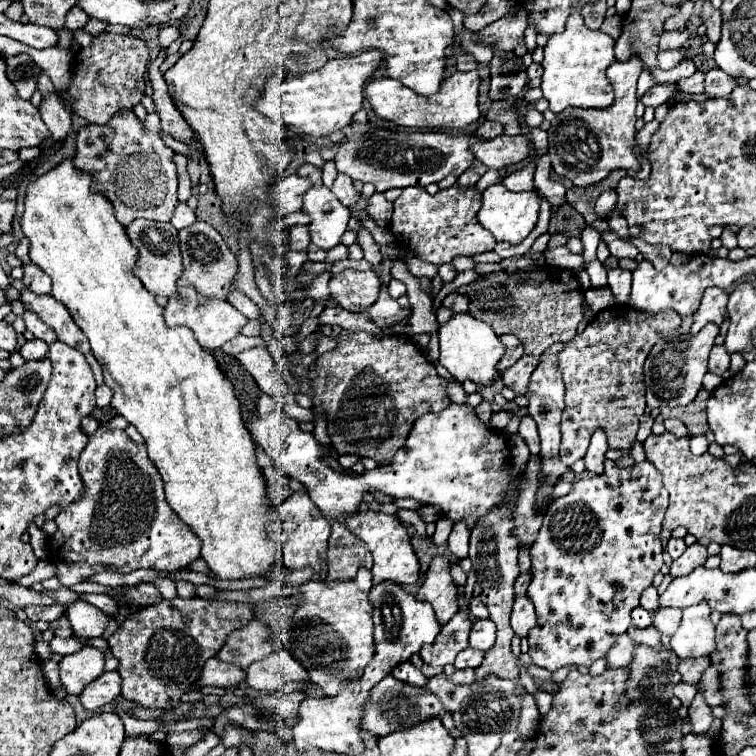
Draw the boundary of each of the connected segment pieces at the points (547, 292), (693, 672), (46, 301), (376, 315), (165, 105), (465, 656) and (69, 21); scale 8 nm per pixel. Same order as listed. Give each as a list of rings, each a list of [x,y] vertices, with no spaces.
[[[537,266],[533,270],[507,274],[487,274],[467,286],[469,312],[477,320],[489,324],[497,336],[515,334],[525,344],[523,358],[503,372],[503,382],[517,396],[527,394],[529,376],[537,368],[541,354],[555,342],[569,342],[583,320],[583,290],[567,270],[553,266]]]
[[[687,658],[687,660],[681,660],[679,674],[687,684],[695,684],[697,686],[699,680],[701,680],[701,674],[705,672],[705,668],[709,664],[711,664],[709,658]]]
[[[23,288],[21,290],[21,302],[23,302],[25,310],[35,312],[47,326],[55,328],[61,342],[69,344],[71,348],[75,348],[83,354],[87,354],[91,350],[87,344],[87,338],[79,330],[79,326],[73,322],[67,308],[61,302],[57,302],[53,296],[49,296],[49,294],[37,296],[35,292]]]
[[[383,286],[381,288],[381,294],[379,294],[379,300],[367,310],[367,316],[377,324],[377,326],[383,326],[383,324],[397,324],[397,322],[403,322],[411,316],[411,308],[409,306],[399,306],[397,300],[393,300],[389,294],[387,294],[387,288]]]
[[[161,48],[159,56],[151,62],[149,66],[149,80],[153,86],[153,100],[155,100],[155,112],[161,120],[161,128],[163,132],[175,136],[175,138],[183,138],[183,140],[193,140],[191,138],[191,128],[187,128],[187,122],[183,120],[183,116],[179,116],[179,110],[175,110],[171,96],[167,92],[167,84],[165,78],[159,70],[159,66],[163,64],[163,60],[167,58],[167,50]]]
[[[465,648],[463,652],[459,652],[457,660],[455,660],[455,668],[477,668],[481,666],[481,660],[483,660],[485,652],[481,650],[475,650],[475,648]]]
[[[73,6],[65,18],[65,28],[67,30],[81,30],[87,24],[87,20],[89,20],[89,16],[79,6]]]

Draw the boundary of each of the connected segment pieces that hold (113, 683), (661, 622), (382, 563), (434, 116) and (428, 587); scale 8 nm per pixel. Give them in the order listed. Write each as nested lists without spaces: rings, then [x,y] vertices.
[[[103,672],[93,680],[79,696],[85,710],[95,712],[97,708],[113,702],[121,694],[121,676],[117,672]]]
[[[661,608],[655,616],[653,616],[653,624],[661,634],[675,634],[679,624],[681,624],[681,610],[675,608]]]
[[[357,512],[353,516],[347,516],[347,528],[361,538],[365,544],[369,544],[369,550],[373,554],[373,584],[391,580],[395,584],[415,584],[419,580],[421,564],[413,550],[411,538],[407,528],[399,522],[397,516],[389,516],[383,512]]]
[[[459,72],[451,78],[445,78],[439,92],[435,96],[419,96],[411,92],[409,88],[403,88],[397,80],[391,78],[379,78],[371,80],[365,86],[365,96],[373,108],[373,112],[381,118],[387,120],[395,126],[401,128],[415,128],[415,130],[439,130],[439,128],[467,128],[469,124],[477,122],[481,112],[477,106],[477,92],[479,88],[479,72]]]
[[[435,556],[423,586],[419,590],[419,594],[415,596],[417,600],[429,602],[437,614],[437,620],[441,624],[447,624],[459,610],[459,602],[457,602],[457,584],[453,582],[453,576],[449,572],[449,558],[447,556]]]

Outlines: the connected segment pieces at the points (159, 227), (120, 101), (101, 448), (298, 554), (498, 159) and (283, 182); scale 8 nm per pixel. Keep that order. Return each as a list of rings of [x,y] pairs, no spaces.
[[[133,220],[131,224],[125,226],[125,232],[131,240],[131,244],[139,250],[137,264],[135,264],[135,276],[143,282],[143,286],[155,294],[155,296],[165,296],[171,298],[171,294],[177,292],[175,280],[183,272],[181,264],[181,252],[179,252],[179,240],[177,240],[177,230],[169,222],[151,222],[151,220]]]
[[[101,32],[93,36],[91,46],[81,48],[75,54],[73,80],[67,90],[69,98],[63,98],[65,106],[87,120],[89,124],[107,124],[119,110],[133,110],[145,90],[145,72],[149,66],[149,46],[141,38]]]
[[[101,424],[95,434],[89,436],[89,442],[79,456],[79,472],[83,480],[83,494],[77,502],[71,502],[55,516],[57,532],[47,538],[47,550],[51,550],[49,560],[53,564],[71,566],[61,568],[63,572],[55,574],[63,586],[73,586],[109,568],[121,574],[133,572],[137,568],[173,572],[187,568],[193,560],[199,558],[199,538],[187,528],[187,524],[179,520],[179,516],[175,516],[175,512],[171,512],[171,506],[163,496],[163,480],[159,480],[159,472],[155,472],[155,466],[151,464],[145,446],[135,444],[125,430]]]
[[[305,490],[293,492],[279,508],[275,508],[273,524],[275,524],[275,528],[279,528],[279,532],[269,532],[269,538],[281,548],[285,566],[289,570],[299,570],[299,568],[311,566],[319,574],[321,558],[325,558],[325,552],[327,552],[331,524],[327,518],[323,518],[323,514],[315,506],[315,502],[309,500],[307,492]]]
[[[497,136],[493,140],[477,142],[471,146],[471,152],[489,168],[507,168],[527,160],[533,154],[533,144],[527,136]]]
[[[297,174],[283,176],[277,182],[277,186],[273,188],[273,206],[277,206],[277,210],[285,216],[301,210],[303,208],[301,206],[303,194],[309,186],[313,186],[309,178],[303,178],[303,176],[297,176]]]

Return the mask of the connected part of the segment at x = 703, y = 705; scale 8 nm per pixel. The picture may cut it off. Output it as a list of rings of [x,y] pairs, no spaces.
[[[703,690],[697,692],[695,700],[689,706],[689,720],[691,720],[691,728],[695,734],[705,734],[713,722],[711,708],[707,706],[707,702],[703,698]]]

